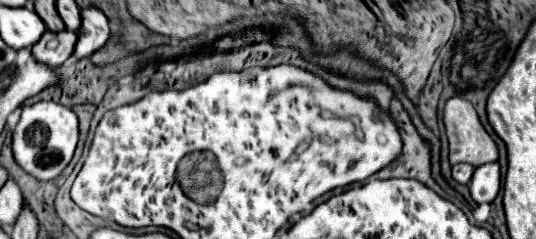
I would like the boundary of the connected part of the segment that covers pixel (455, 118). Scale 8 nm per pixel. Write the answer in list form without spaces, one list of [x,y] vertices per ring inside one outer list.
[[[452,97],[444,107],[444,125],[446,135],[450,141],[450,163],[472,163],[474,167],[480,167],[484,163],[498,159],[498,145],[490,137],[490,133],[484,129],[474,105],[470,101],[464,101],[464,97]]]

